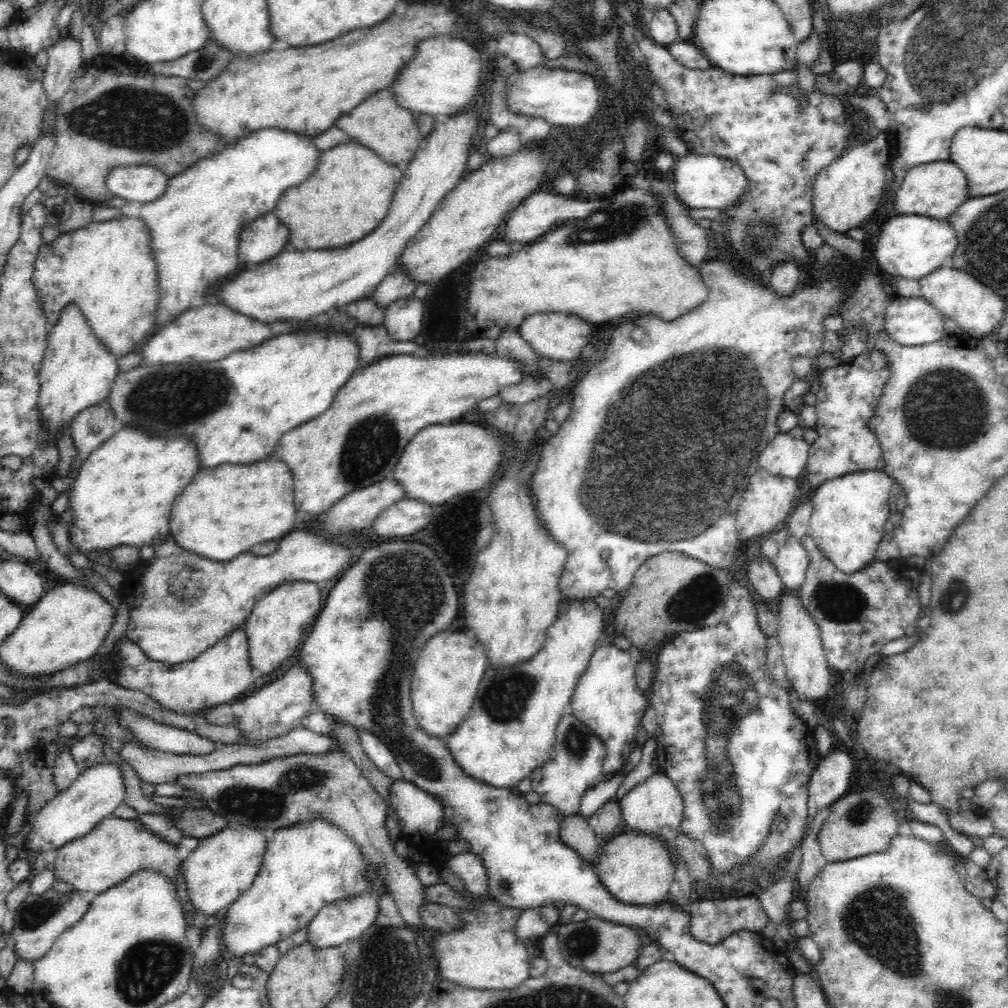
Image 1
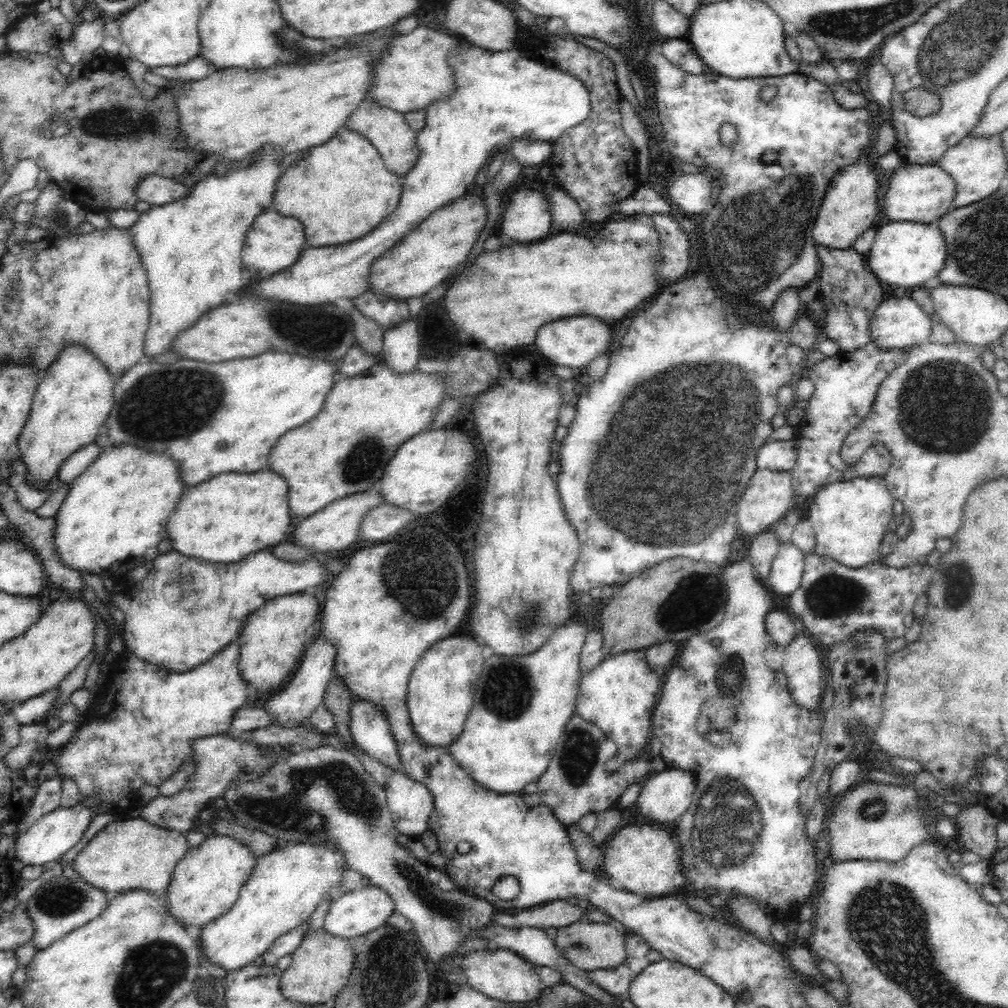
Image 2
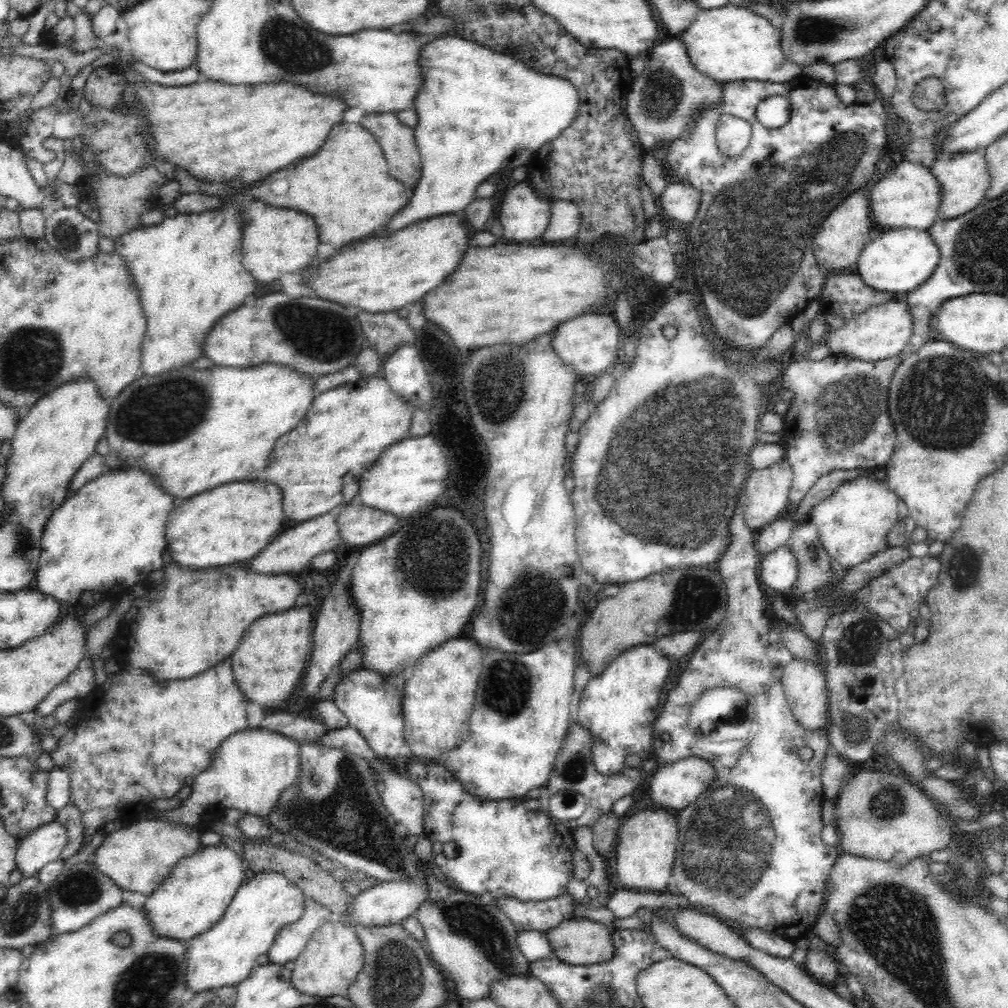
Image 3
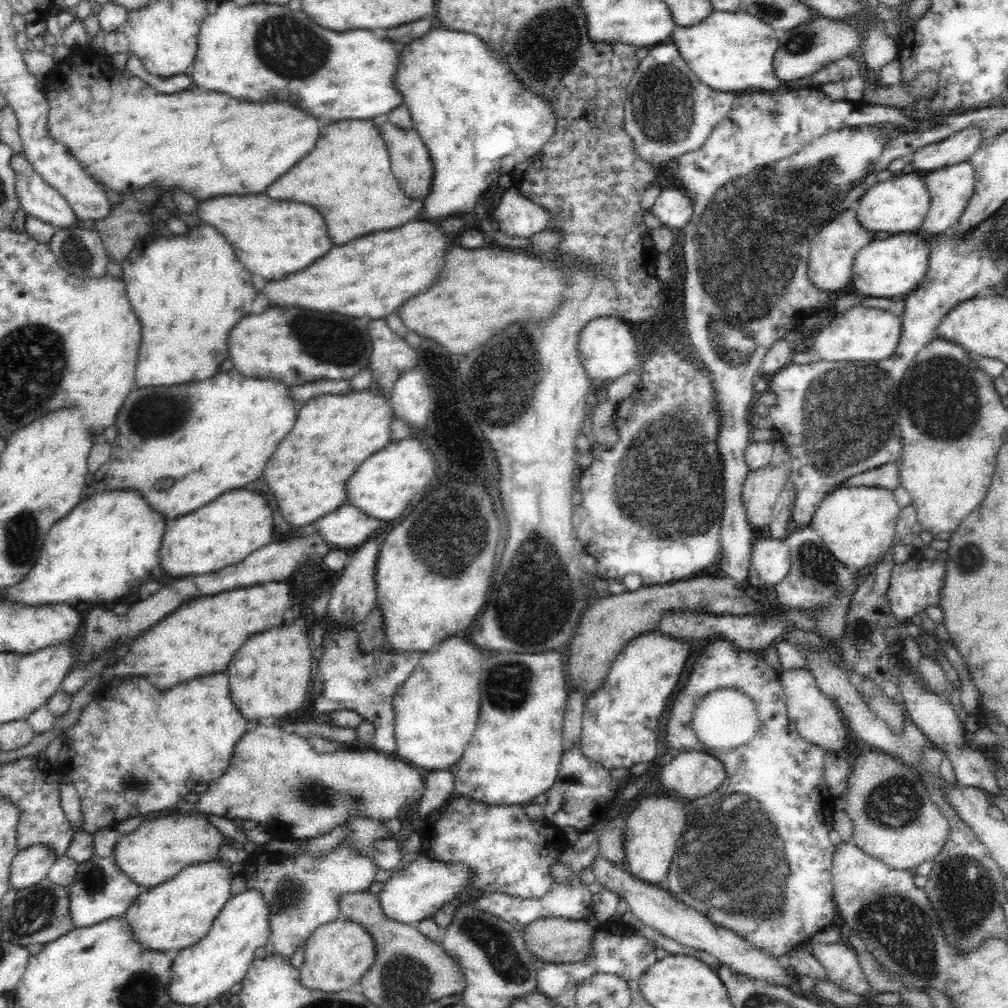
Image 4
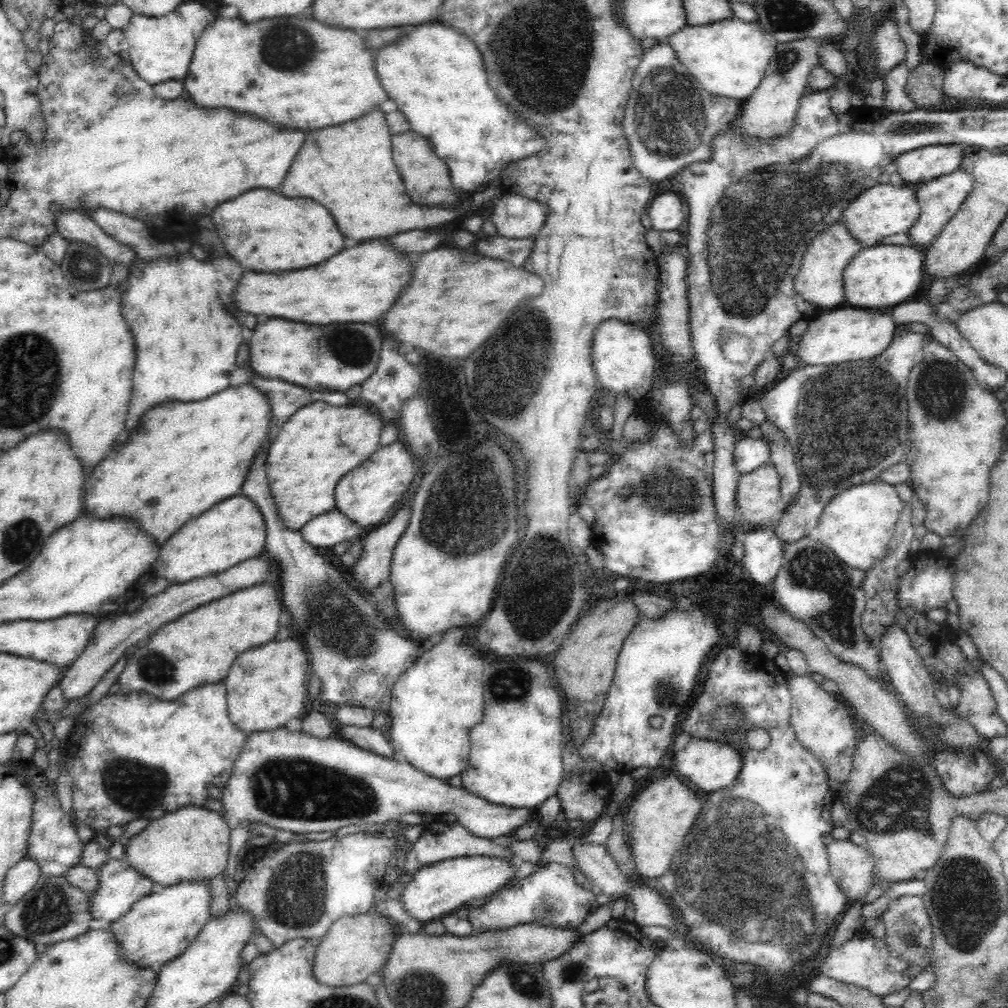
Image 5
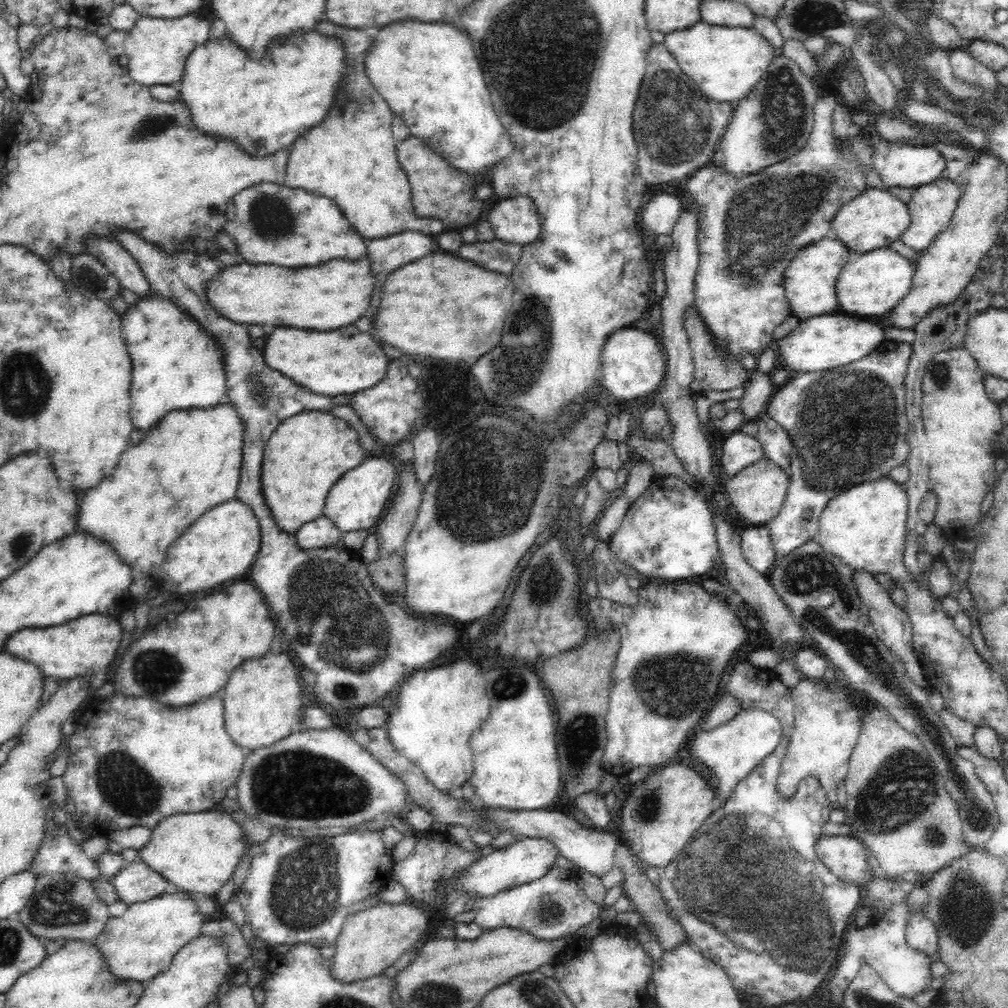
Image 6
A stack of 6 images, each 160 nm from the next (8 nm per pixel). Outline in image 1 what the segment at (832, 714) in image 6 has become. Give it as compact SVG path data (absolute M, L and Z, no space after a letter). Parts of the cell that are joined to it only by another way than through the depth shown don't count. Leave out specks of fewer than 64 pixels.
M782 586L778 606L778 632L775 636L783 650L783 661L790 684L794 687L799 699L814 702L823 699L831 688L831 679L838 678L839 674L833 676L830 671L831 668L823 650L820 627L802 604L799 589L792 591Z

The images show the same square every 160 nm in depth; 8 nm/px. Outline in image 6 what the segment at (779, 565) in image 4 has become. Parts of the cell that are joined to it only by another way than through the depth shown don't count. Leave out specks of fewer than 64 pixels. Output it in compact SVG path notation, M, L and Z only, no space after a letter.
M766 524L740 526L741 549L750 567L763 575L768 575L776 562L774 545Z

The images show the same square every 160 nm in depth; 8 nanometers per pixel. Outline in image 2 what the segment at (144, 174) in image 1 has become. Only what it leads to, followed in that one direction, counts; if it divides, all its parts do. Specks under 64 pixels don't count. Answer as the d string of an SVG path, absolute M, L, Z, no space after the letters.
M146 174L134 186L135 197L140 202L152 205L166 205L189 194L188 187L160 174Z

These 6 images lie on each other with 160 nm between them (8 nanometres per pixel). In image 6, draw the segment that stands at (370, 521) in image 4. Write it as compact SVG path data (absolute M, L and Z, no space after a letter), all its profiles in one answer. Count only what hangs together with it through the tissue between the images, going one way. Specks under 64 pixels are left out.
M324 514L302 525L295 532L300 548L339 546L342 536L343 532Z

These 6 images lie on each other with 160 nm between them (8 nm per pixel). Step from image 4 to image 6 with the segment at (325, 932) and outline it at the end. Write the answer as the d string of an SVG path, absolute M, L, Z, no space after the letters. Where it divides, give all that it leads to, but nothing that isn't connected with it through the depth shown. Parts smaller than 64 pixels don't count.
M409 900L401 903L383 902L366 910L354 911L346 917L334 942L336 952L330 959L330 977L349 983L380 975L412 944L426 937L428 918Z

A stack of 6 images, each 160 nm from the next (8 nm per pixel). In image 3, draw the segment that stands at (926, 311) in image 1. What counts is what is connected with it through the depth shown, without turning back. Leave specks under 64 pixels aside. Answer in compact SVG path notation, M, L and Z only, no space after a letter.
M888 300L884 304L872 305L862 314L849 320L848 326L838 332L826 332L822 342L833 354L853 356L862 360L876 362L896 356L902 352L914 334L914 321L909 306L897 300Z

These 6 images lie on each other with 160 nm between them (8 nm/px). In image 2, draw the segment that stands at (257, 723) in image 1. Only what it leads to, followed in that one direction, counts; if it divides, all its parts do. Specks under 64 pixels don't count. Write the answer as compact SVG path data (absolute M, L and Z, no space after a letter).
M317 637L313 639L304 651L298 666L295 669L292 680L288 682L276 694L272 694L263 710L271 717L272 724L284 728L294 728L306 725L309 717L316 711L316 708L323 704L326 688L332 680L334 671L334 645Z

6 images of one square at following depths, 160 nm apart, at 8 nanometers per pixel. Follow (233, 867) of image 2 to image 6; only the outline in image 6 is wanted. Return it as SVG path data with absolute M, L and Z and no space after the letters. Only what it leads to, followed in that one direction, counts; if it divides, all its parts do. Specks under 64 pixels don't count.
M162 892L146 902L131 904L121 916L110 917L94 940L116 978L143 983L168 970L176 953L200 934L205 922L189 893Z

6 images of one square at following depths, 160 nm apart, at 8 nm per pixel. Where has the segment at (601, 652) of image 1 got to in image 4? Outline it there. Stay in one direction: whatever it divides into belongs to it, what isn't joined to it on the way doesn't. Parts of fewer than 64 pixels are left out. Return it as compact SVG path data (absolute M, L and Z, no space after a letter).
M660 631L642 633L633 638L615 657L605 682L585 700L579 748L586 758L616 774L626 772L634 764L650 764L658 754L658 722L672 690L677 685L684 660L690 652L690 641L664 637Z

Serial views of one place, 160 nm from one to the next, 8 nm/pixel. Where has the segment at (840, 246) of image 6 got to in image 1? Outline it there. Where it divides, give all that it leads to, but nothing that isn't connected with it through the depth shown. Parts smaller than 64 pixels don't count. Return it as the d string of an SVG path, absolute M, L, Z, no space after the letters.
M881 131L873 139L847 148L814 179L813 210L816 219L839 234L859 228L878 208L889 178L889 138Z

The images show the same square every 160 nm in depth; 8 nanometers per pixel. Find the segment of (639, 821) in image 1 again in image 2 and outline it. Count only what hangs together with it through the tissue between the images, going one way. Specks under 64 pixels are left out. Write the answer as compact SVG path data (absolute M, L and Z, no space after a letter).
M666 768L663 771L652 771L641 782L640 793L632 808L636 809L640 816L652 820L655 824L674 829L680 816L691 806L694 788L696 788L696 779L688 771Z

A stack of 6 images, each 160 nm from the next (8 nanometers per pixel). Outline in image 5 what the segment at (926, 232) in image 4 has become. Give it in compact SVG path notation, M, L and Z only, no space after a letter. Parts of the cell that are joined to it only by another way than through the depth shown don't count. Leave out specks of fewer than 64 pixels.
M960 168L952 174L942 174L938 178L924 181L915 186L918 203L920 203L920 218L918 222L910 228L908 236L913 245L930 244L940 234L942 228L958 213L960 206L966 201L968 195L973 190L974 179L969 172Z

